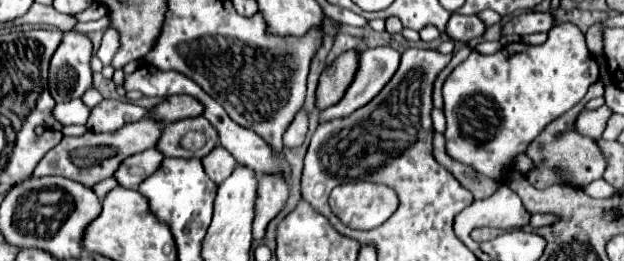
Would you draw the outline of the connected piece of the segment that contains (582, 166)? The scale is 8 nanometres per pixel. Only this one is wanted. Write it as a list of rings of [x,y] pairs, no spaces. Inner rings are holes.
[[[595,82],[589,92],[585,94],[585,98],[573,106],[569,112],[565,112],[561,118],[553,120],[543,132],[541,136],[537,136],[529,150],[527,150],[527,156],[531,158],[541,158],[541,164],[537,164],[537,170],[535,172],[543,172],[543,178],[545,180],[553,180],[553,184],[567,184],[567,186],[577,186],[577,188],[583,188],[587,186],[589,182],[597,180],[603,176],[605,168],[607,168],[607,158],[603,156],[603,152],[599,152],[599,144],[595,138],[589,138],[589,136],[583,136],[575,130],[575,120],[577,116],[581,114],[581,110],[585,108],[585,104],[591,100],[591,98],[597,98],[597,96],[603,96],[603,84],[601,82]],[[559,168],[563,172],[563,176],[555,174],[553,170]]]

